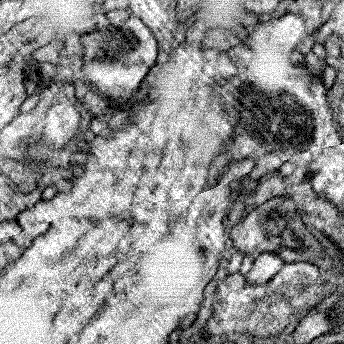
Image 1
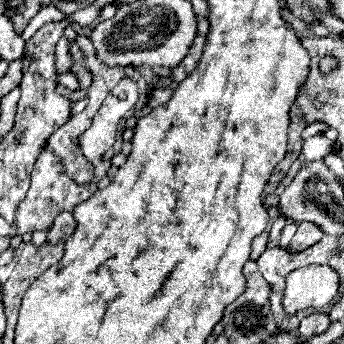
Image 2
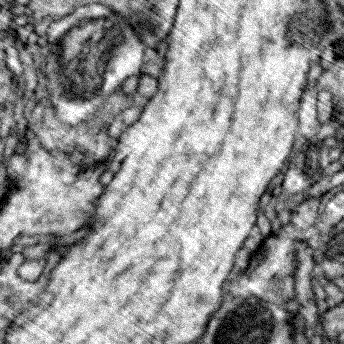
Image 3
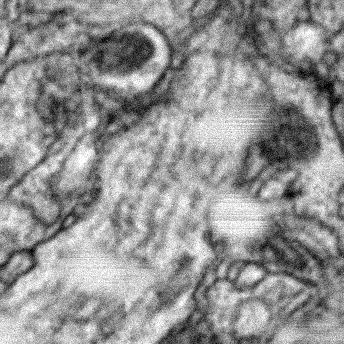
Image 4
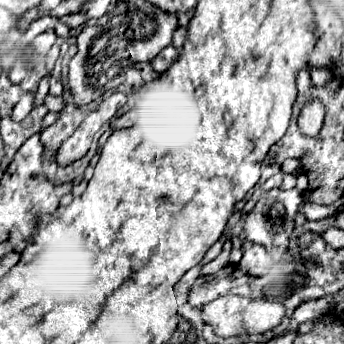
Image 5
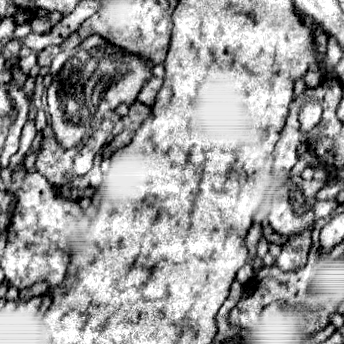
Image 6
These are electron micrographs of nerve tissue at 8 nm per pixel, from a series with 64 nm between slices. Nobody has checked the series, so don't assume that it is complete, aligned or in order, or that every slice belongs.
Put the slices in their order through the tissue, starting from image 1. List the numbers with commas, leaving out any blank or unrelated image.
1, 4, 2, 5, 6, 3

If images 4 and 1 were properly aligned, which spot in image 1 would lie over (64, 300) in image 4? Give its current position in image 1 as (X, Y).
(79, 261)

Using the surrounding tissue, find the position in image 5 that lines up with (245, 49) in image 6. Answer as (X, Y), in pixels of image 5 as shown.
(260, 38)

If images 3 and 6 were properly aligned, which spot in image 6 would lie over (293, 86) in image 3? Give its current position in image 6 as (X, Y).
(275, 118)

